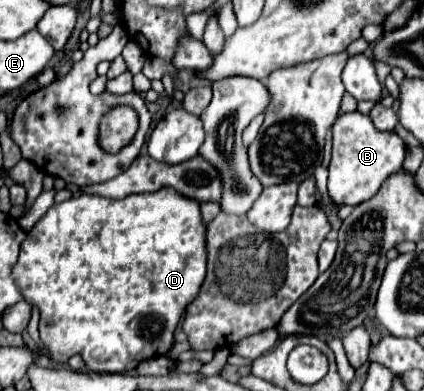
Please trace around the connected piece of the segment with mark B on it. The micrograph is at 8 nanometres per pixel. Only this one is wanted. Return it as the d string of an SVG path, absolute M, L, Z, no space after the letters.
M359 111L343 113L333 125L333 151L327 183L329 197L337 205L359 205L365 199L371 199L381 189L381 183L401 169L405 153L405 143L395 131L377 131L369 115Z

